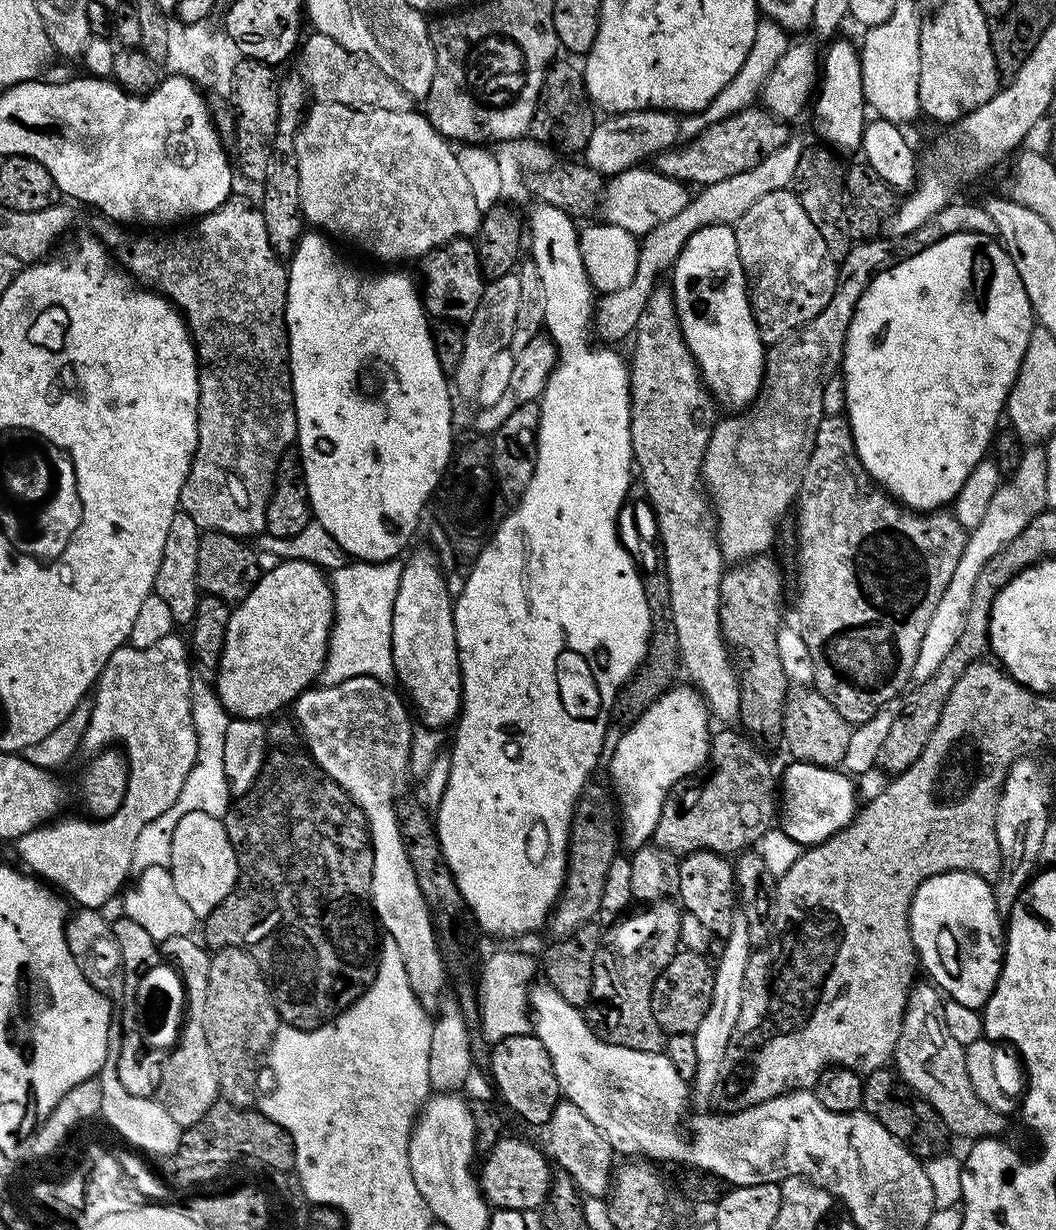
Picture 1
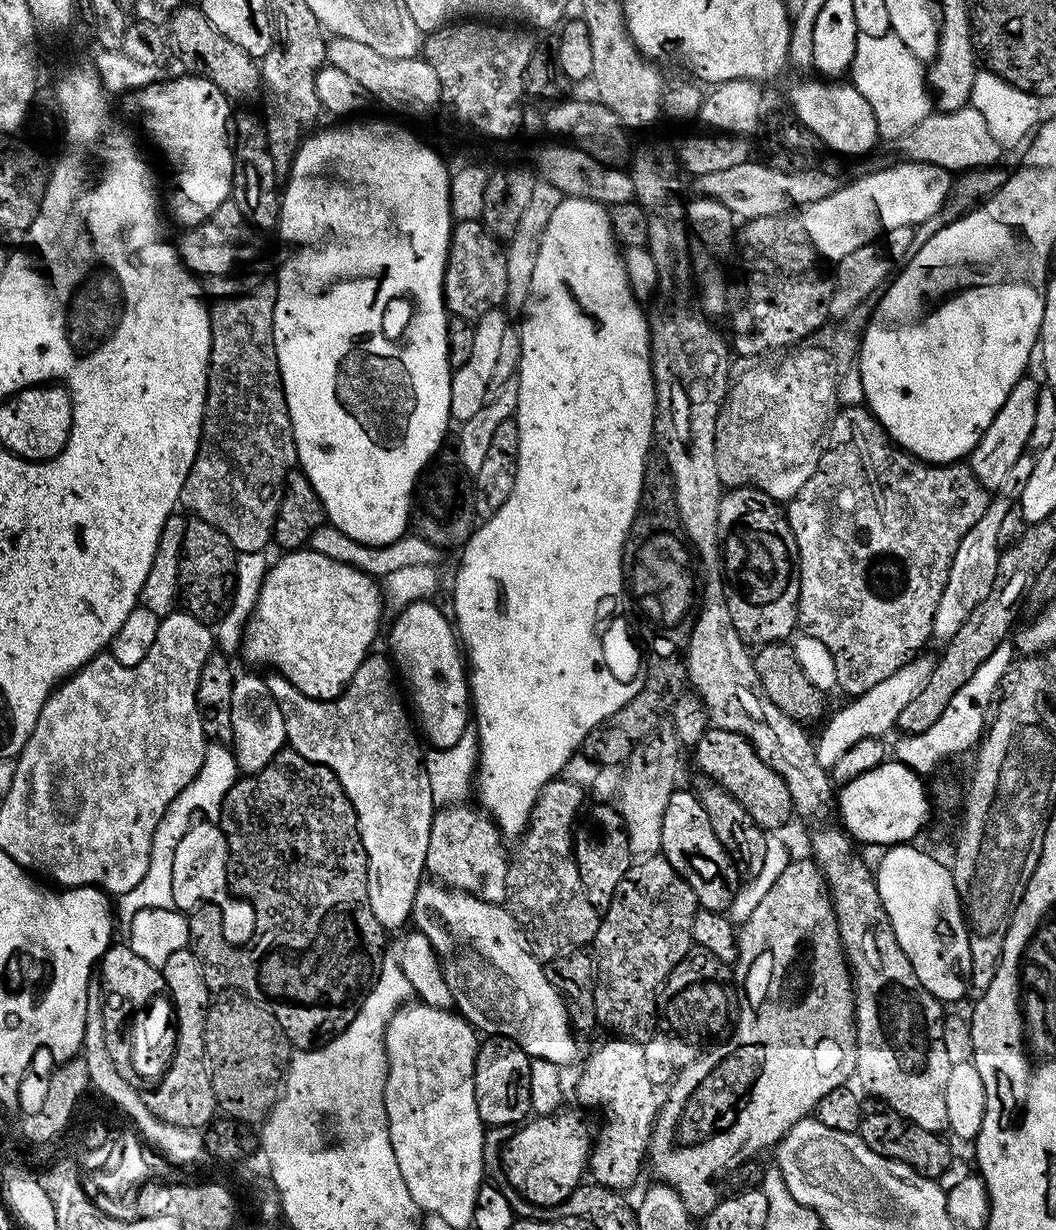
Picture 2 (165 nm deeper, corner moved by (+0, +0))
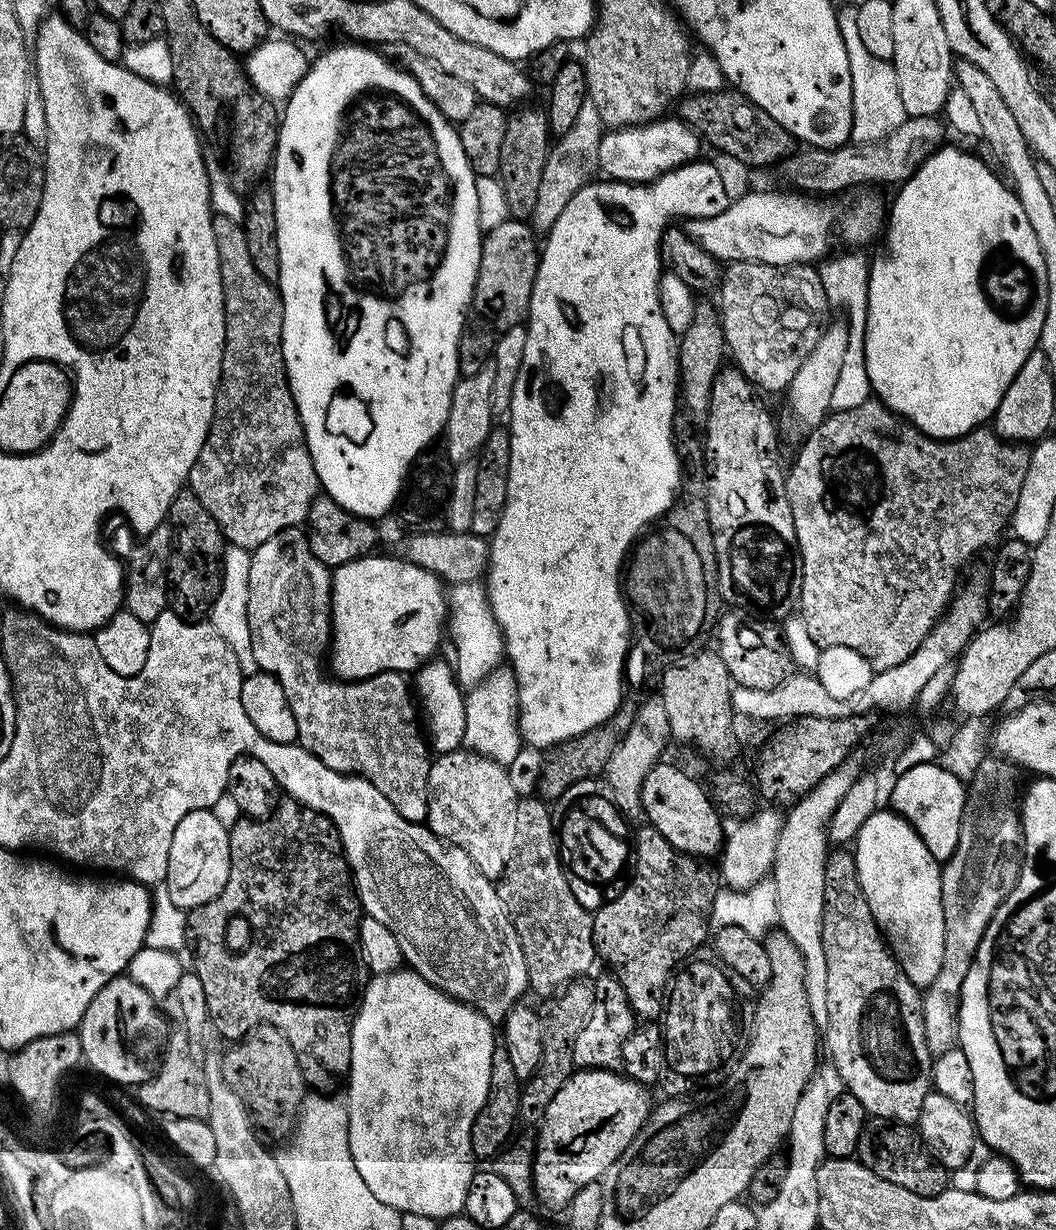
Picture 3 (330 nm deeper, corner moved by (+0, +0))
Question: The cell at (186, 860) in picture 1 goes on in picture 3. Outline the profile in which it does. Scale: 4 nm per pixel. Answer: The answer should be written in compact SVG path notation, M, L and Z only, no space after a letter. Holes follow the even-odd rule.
M211 810L186 814L186 818L182 818L182 822L178 822L178 826L174 830L174 838L171 839L169 872L166 881L170 902L174 902L174 906L185 910L202 906L203 903L208 903L214 898L218 898L218 894L222 894L229 878L230 842L228 841L228 829L222 826L222 822Z

